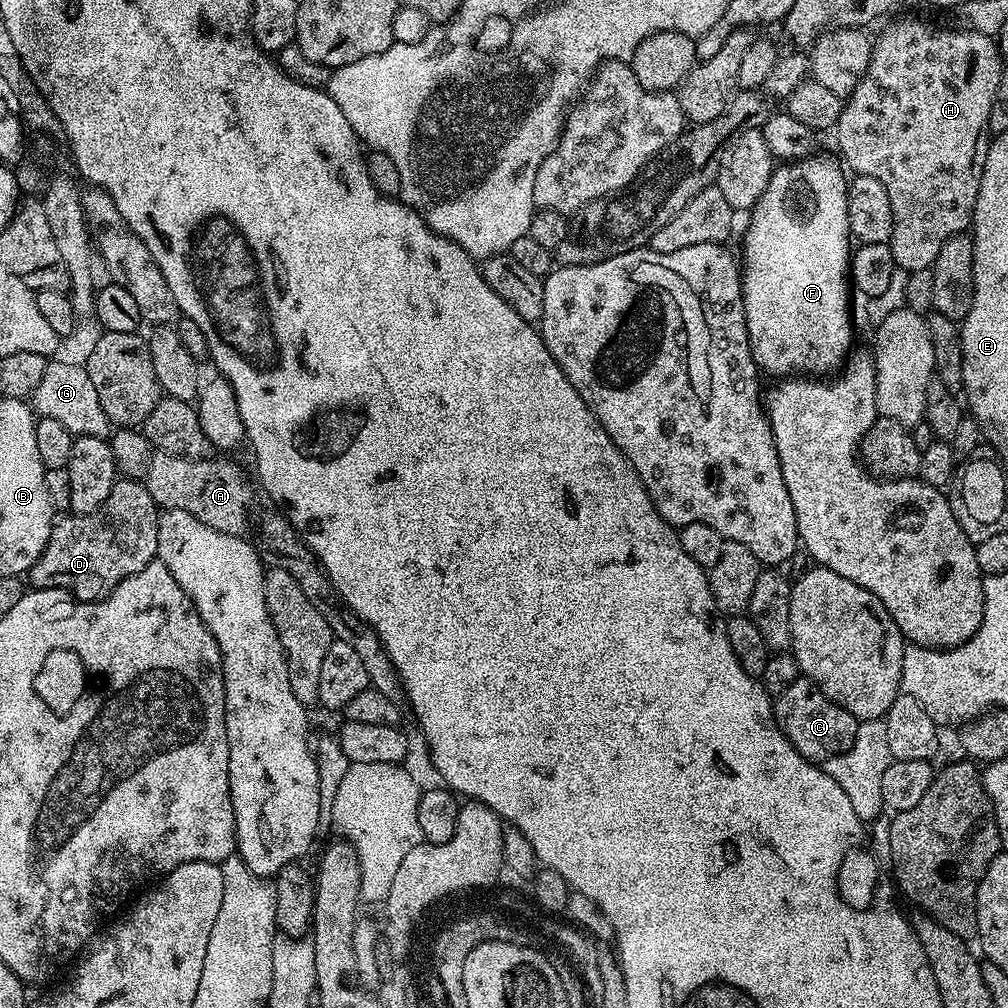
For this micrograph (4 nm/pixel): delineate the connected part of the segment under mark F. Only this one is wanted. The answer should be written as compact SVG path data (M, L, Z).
M813 154L803 160L784 162L773 171L770 182L750 209L752 221L748 224L748 234L744 240L744 260L742 256L742 287L744 289L744 317L748 331L748 345L757 369L761 373L770 372L773 376L787 377L789 374L832 374L847 361L852 344L852 312L848 309L850 293L850 261L854 251L853 234L848 225L848 182L845 169L839 159Z

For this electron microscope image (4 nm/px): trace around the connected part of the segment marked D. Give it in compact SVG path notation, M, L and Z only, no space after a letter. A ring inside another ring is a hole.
M117 479L114 490L110 490L110 498L98 506L90 514L68 514L65 520L57 519L52 526L48 545L38 562L27 573L26 580L33 589L62 588L71 592L80 602L99 602L105 596L112 595L113 590L126 578L137 576L150 561L157 559L158 526L161 509L156 507L154 498L150 498L148 489L138 480Z

